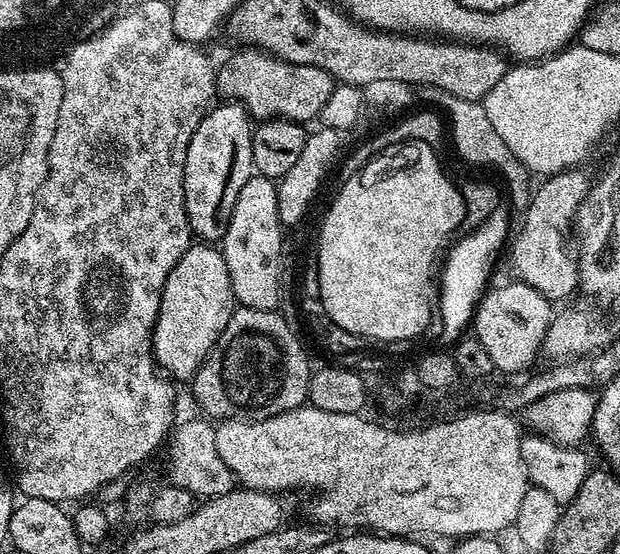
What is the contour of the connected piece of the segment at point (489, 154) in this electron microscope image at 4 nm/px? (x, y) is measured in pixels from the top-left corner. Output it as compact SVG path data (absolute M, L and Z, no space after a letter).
M430 87L426 90L425 95L435 103L447 118L448 124L451 123L451 133L453 135L453 145L460 157L473 164L481 167L491 167L502 173L505 183L511 195L510 200L514 206L526 206L533 193L532 172L529 172L525 165L511 152L511 149L504 144L502 137L492 128L491 121L487 118L485 106L482 102L467 102L461 98L444 93L438 87Z

